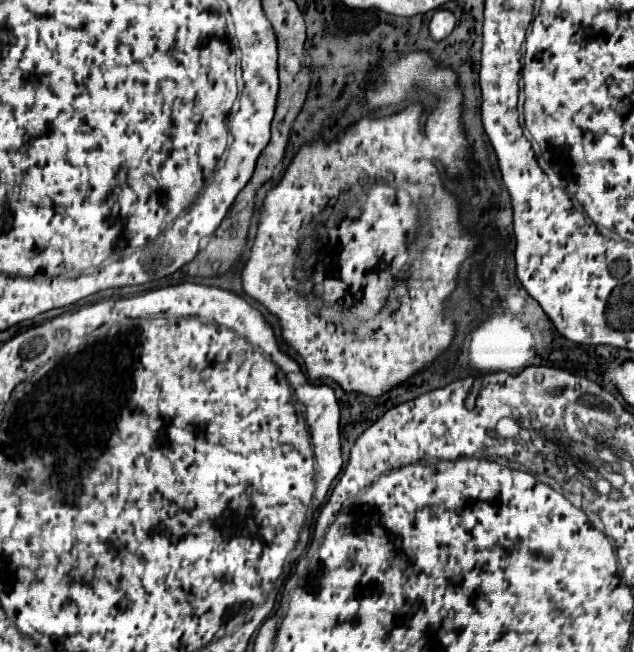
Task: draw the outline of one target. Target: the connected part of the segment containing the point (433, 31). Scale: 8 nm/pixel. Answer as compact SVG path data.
M440 8L440 10L434 12L434 16L430 20L430 36L434 40L444 40L452 32L454 24L456 24L454 14L446 8Z

